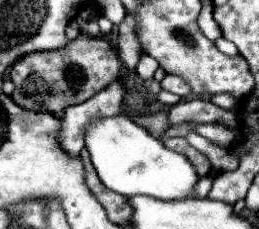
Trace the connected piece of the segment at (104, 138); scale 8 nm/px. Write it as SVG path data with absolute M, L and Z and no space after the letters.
M123 112L109 118L93 118L85 132L85 148L89 150L99 180L109 190L123 196L145 194L159 200L181 200L189 196L199 180L195 168L183 154L167 150L157 138L129 120Z

